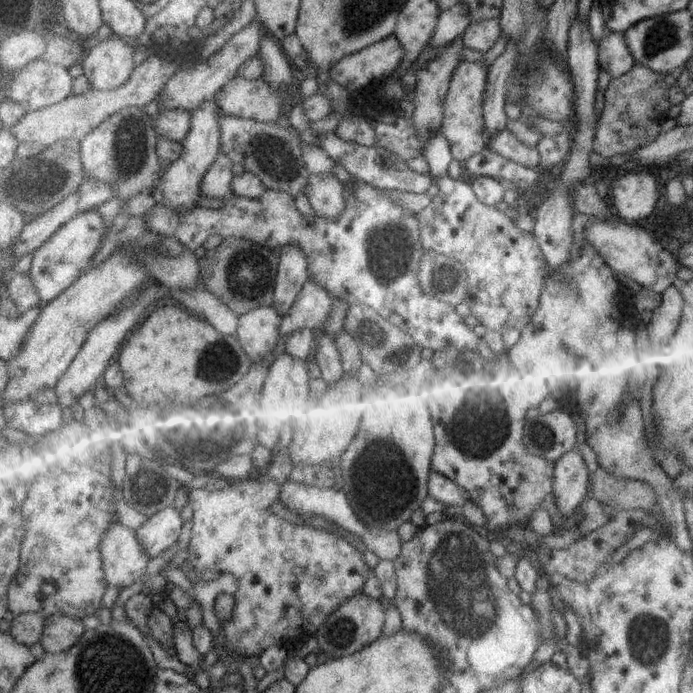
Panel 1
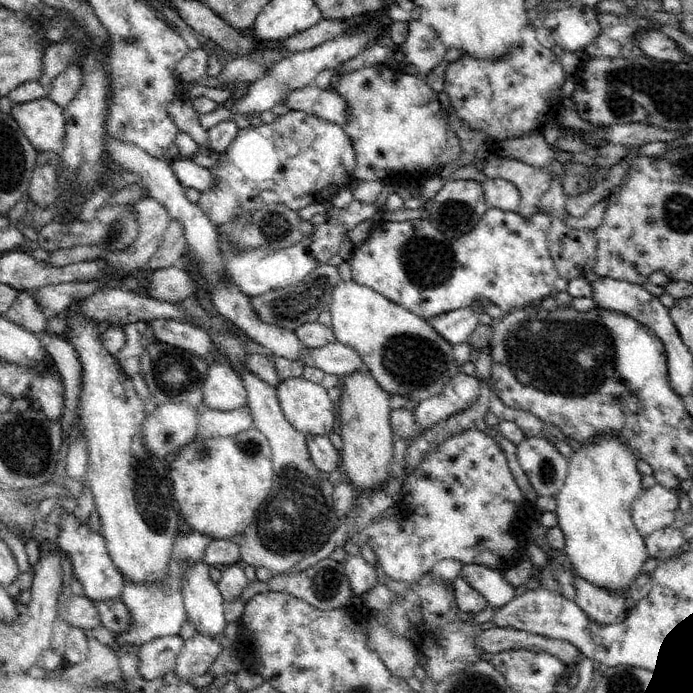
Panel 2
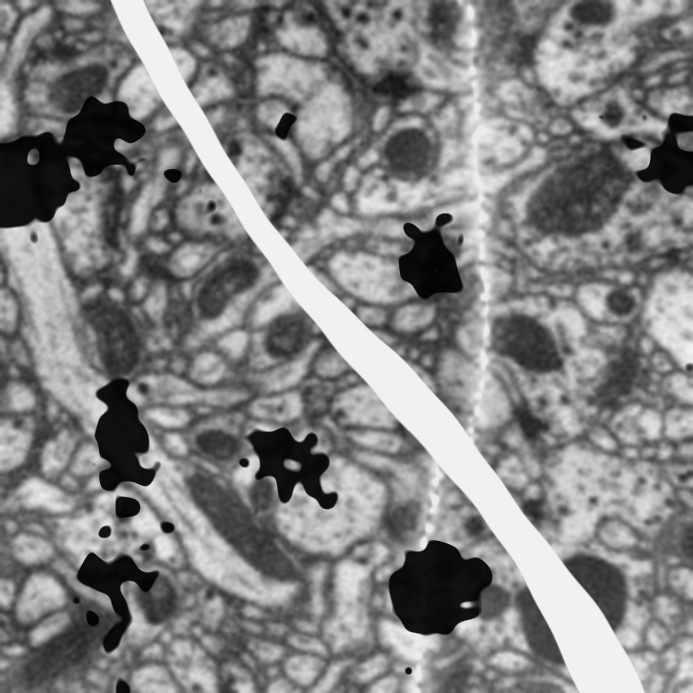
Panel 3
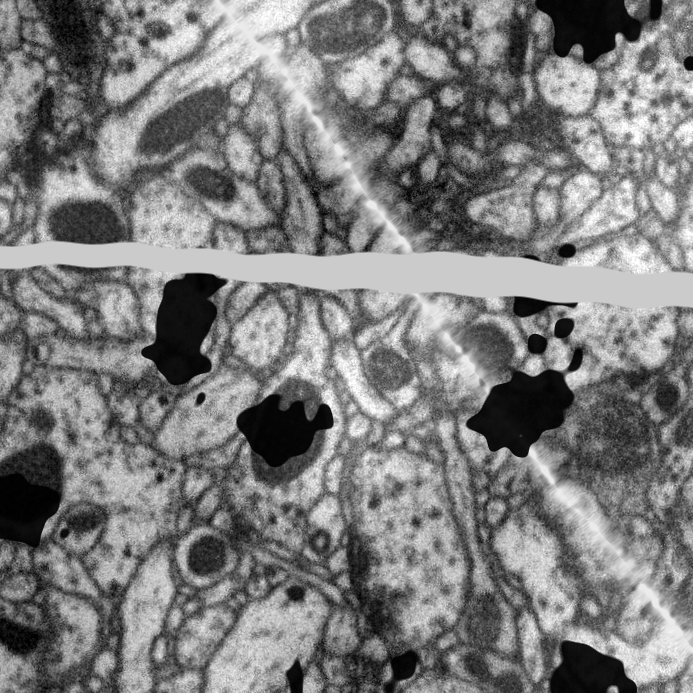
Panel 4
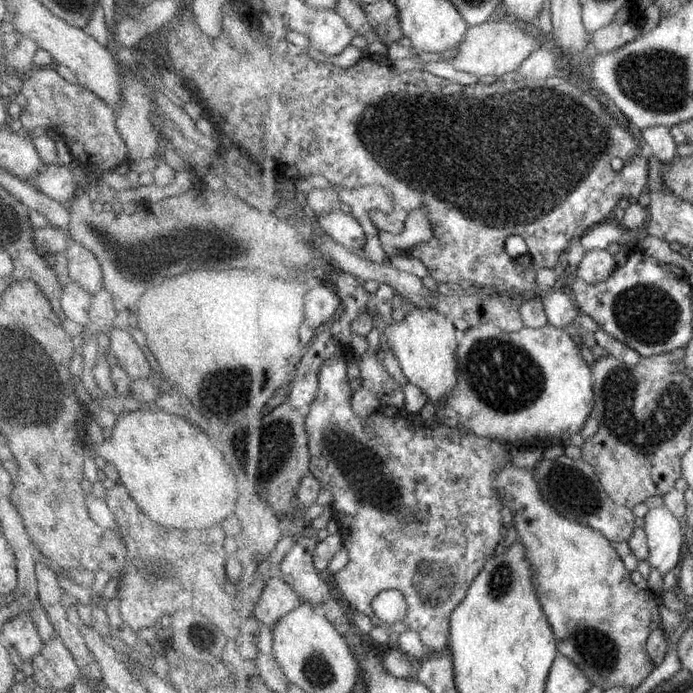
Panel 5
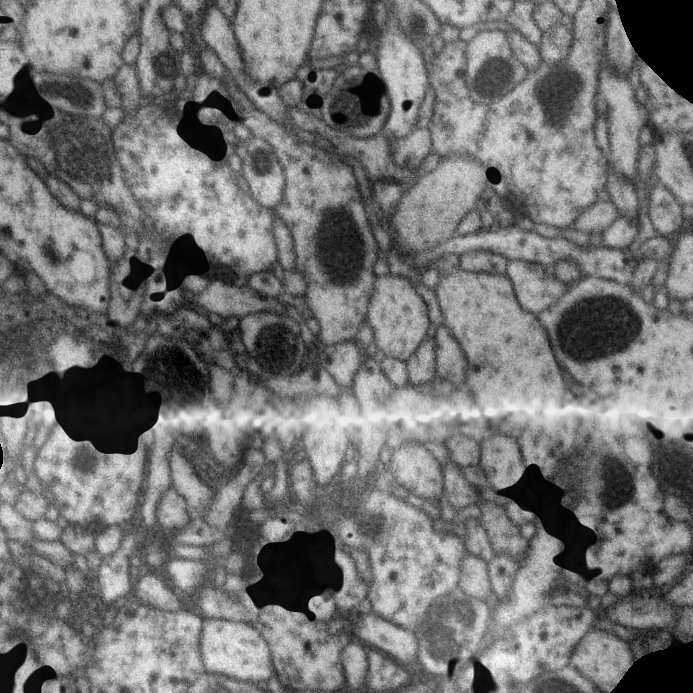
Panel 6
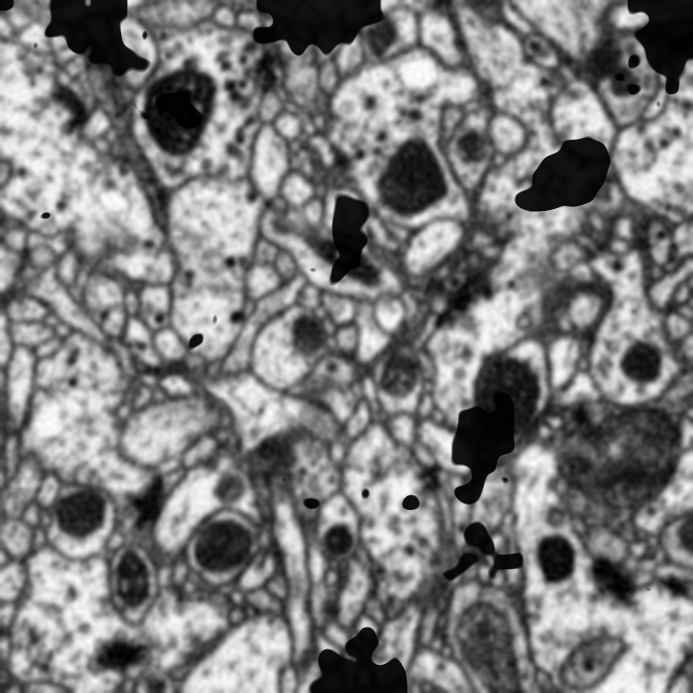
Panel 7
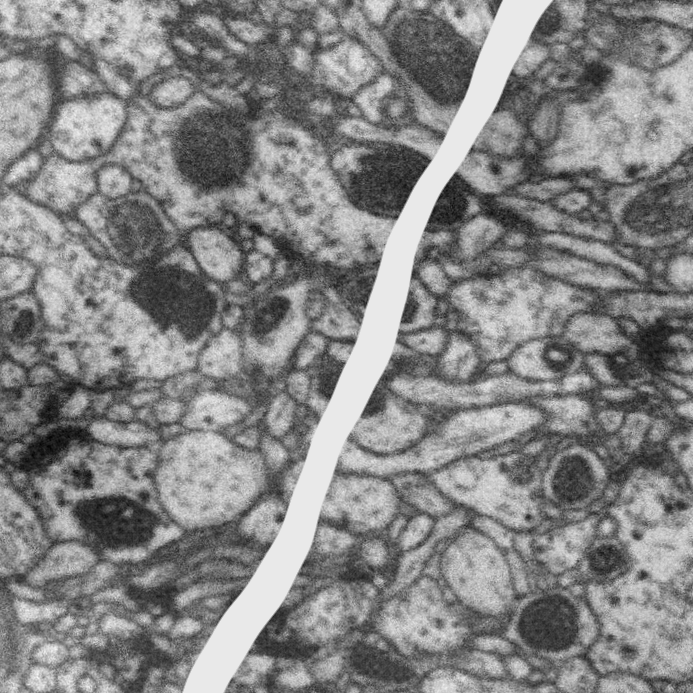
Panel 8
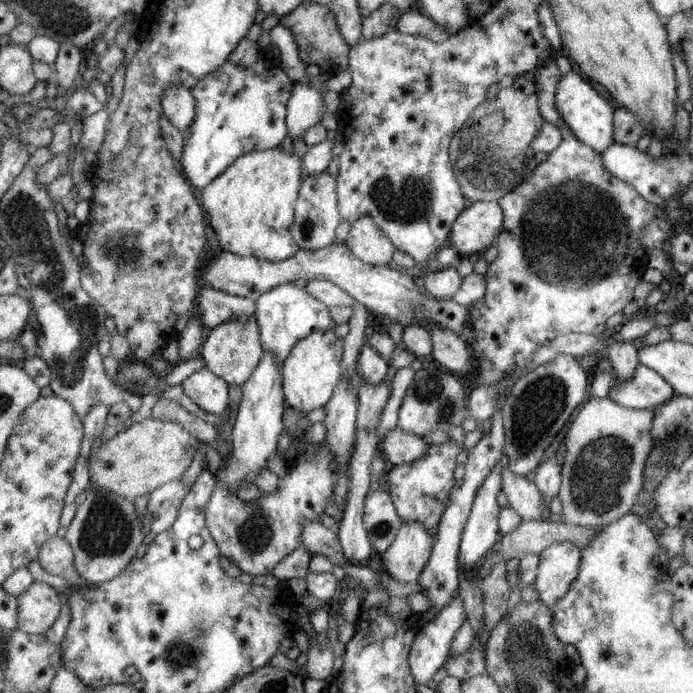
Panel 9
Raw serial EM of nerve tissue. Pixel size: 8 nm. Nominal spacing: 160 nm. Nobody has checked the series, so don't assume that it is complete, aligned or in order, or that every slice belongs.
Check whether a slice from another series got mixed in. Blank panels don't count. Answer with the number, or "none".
5

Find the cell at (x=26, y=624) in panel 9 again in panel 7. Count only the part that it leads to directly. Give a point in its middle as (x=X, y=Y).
(x=10, y=582)

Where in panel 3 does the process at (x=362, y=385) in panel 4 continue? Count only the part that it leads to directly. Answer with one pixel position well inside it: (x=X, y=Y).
(x=414, y=317)

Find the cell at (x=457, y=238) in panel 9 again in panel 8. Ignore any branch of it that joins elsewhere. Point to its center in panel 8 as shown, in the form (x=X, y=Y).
(x=220, y=255)

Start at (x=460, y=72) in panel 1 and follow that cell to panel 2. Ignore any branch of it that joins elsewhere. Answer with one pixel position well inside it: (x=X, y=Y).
(x=146, y=51)

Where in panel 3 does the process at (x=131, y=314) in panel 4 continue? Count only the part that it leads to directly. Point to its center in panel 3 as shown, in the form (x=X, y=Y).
(x=348, y=628)

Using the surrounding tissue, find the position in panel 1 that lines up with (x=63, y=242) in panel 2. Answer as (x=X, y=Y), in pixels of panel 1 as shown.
(x=321, y=95)

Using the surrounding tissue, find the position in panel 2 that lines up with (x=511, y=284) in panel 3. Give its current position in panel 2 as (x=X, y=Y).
(x=456, y=393)

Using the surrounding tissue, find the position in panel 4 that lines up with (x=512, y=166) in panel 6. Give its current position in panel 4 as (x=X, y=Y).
(x=96, y=429)

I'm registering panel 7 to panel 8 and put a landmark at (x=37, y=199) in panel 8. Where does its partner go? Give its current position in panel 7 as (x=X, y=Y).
(x=504, y=53)

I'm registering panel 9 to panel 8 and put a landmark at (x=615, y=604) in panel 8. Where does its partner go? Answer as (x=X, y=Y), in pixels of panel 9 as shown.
(x=130, y=596)

